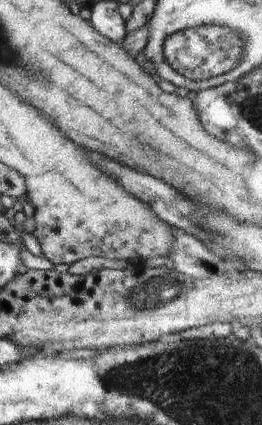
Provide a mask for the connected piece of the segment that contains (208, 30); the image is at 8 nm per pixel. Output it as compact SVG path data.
M201 25L169 35L164 42L162 53L175 72L192 81L202 81L229 72L242 57L240 36L221 25Z

